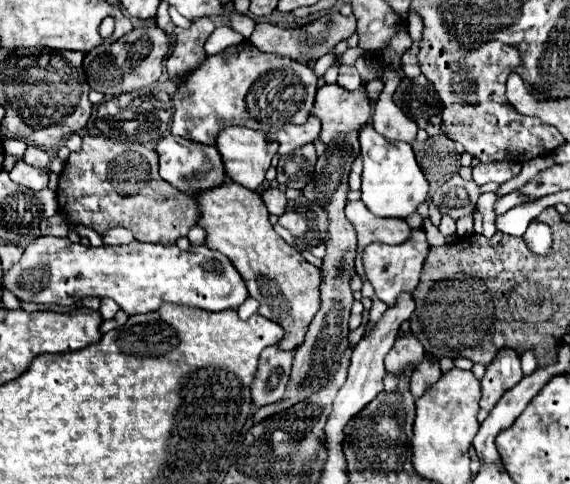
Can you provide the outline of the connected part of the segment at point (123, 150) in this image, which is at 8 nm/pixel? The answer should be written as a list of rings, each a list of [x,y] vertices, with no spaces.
[[[83,136],[83,148],[71,152],[59,176],[57,188],[59,212],[77,226],[83,224],[99,234],[115,226],[133,232],[139,242],[171,246],[195,226],[197,208],[191,196],[185,196],[167,184],[157,172],[157,152],[139,142],[115,142],[105,136]]]

